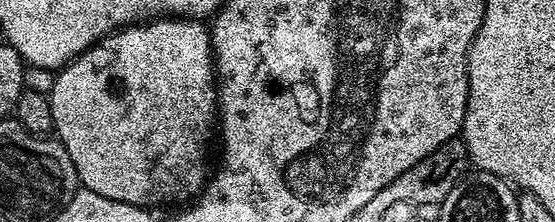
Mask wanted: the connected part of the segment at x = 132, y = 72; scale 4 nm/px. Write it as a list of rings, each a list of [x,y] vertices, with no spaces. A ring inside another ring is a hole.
[[[154,18],[148,22],[138,22],[130,24],[127,28],[118,28],[109,36],[104,36],[99,43],[93,44],[87,51],[82,52],[81,55],[73,57],[64,68],[60,69],[54,75],[54,86],[48,93],[49,101],[51,102],[51,114],[53,115],[53,132],[56,139],[61,141],[61,145],[67,150],[67,154],[71,154],[71,162],[75,162],[75,170],[77,171],[77,178],[81,188],[91,190],[95,194],[103,194],[103,198],[111,198],[115,202],[127,202],[128,204],[139,204],[142,206],[153,206],[149,204],[173,204],[176,200],[185,200],[181,202],[189,202],[194,198],[200,196],[201,189],[207,183],[207,177],[211,172],[211,164],[209,168],[209,139],[214,139],[215,129],[219,124],[219,105],[217,103],[217,77],[215,75],[215,65],[213,62],[213,37],[210,29],[205,28],[200,19],[197,18]]]

